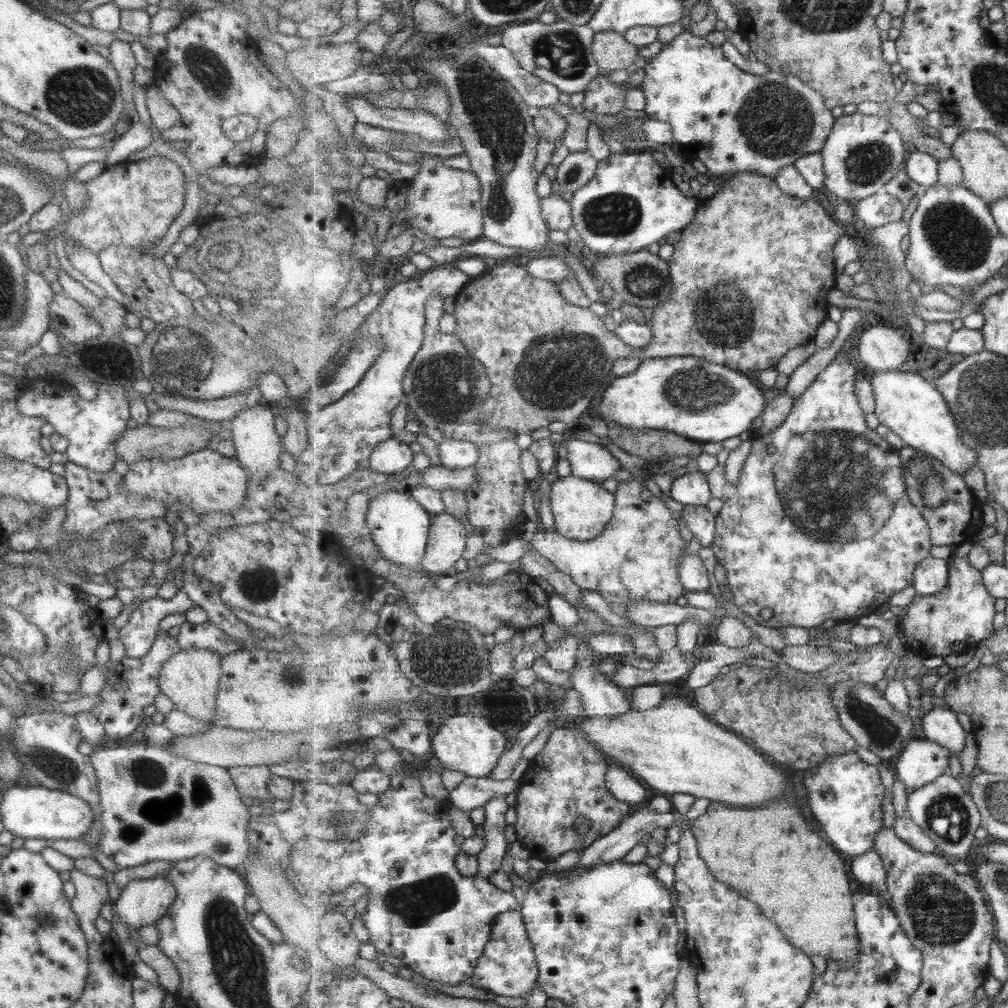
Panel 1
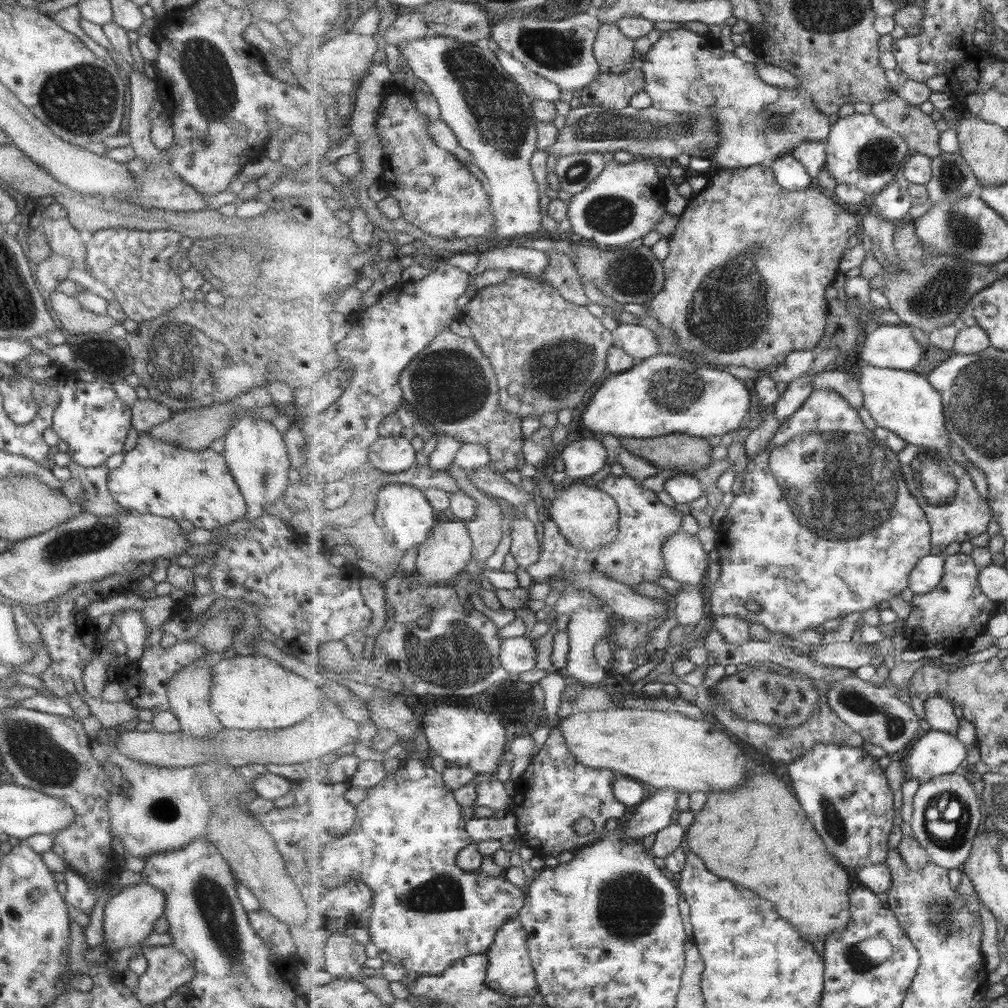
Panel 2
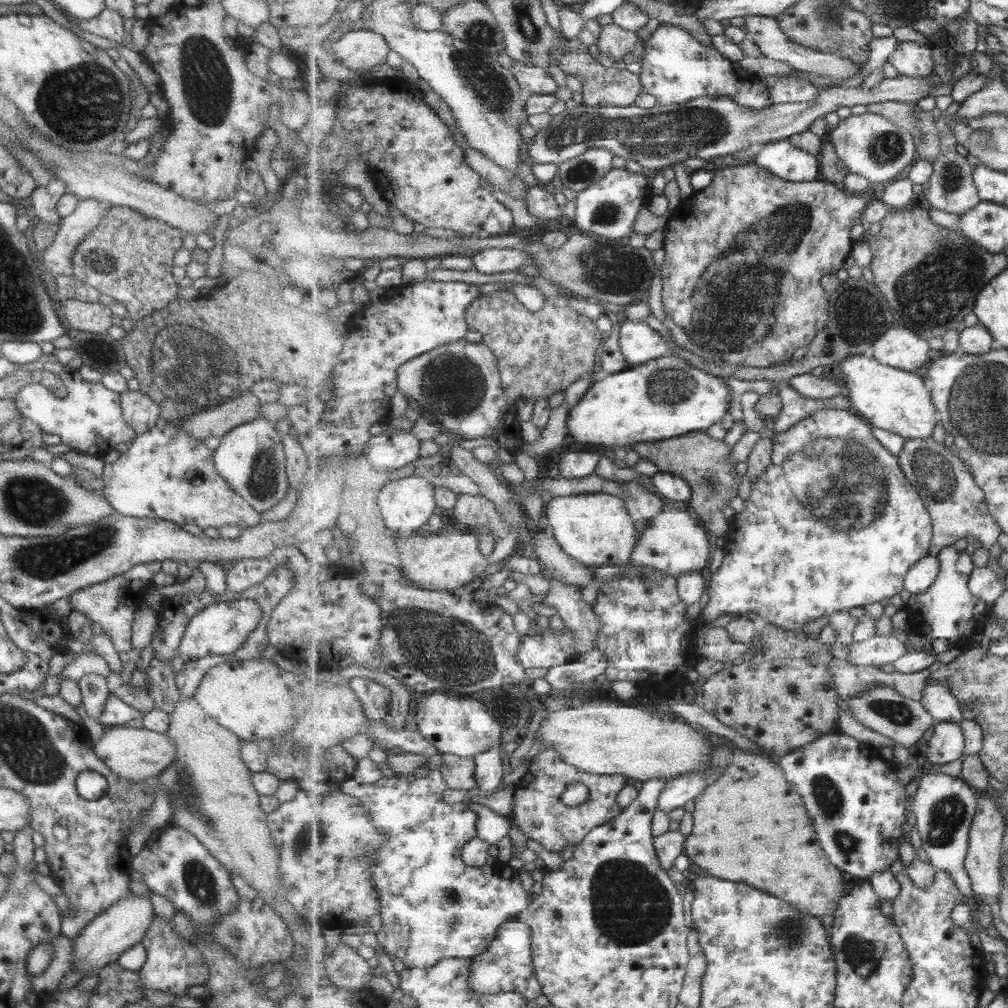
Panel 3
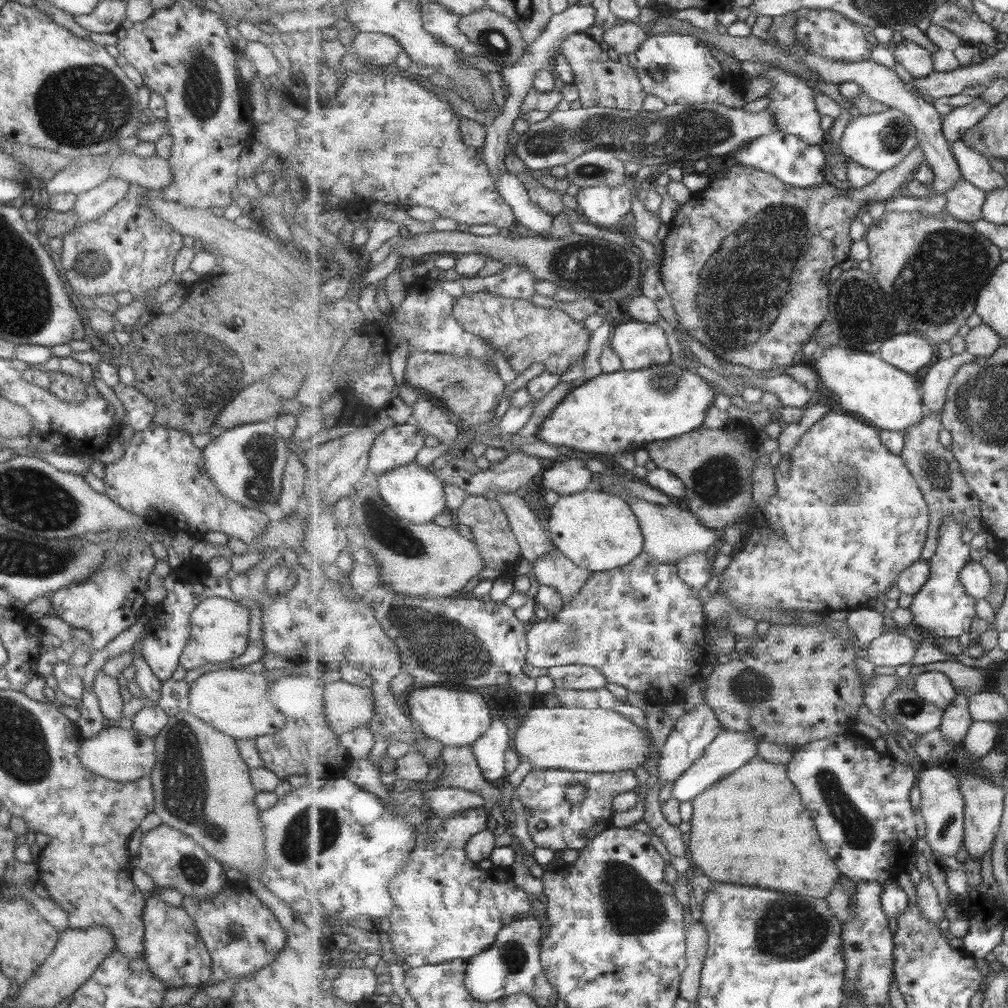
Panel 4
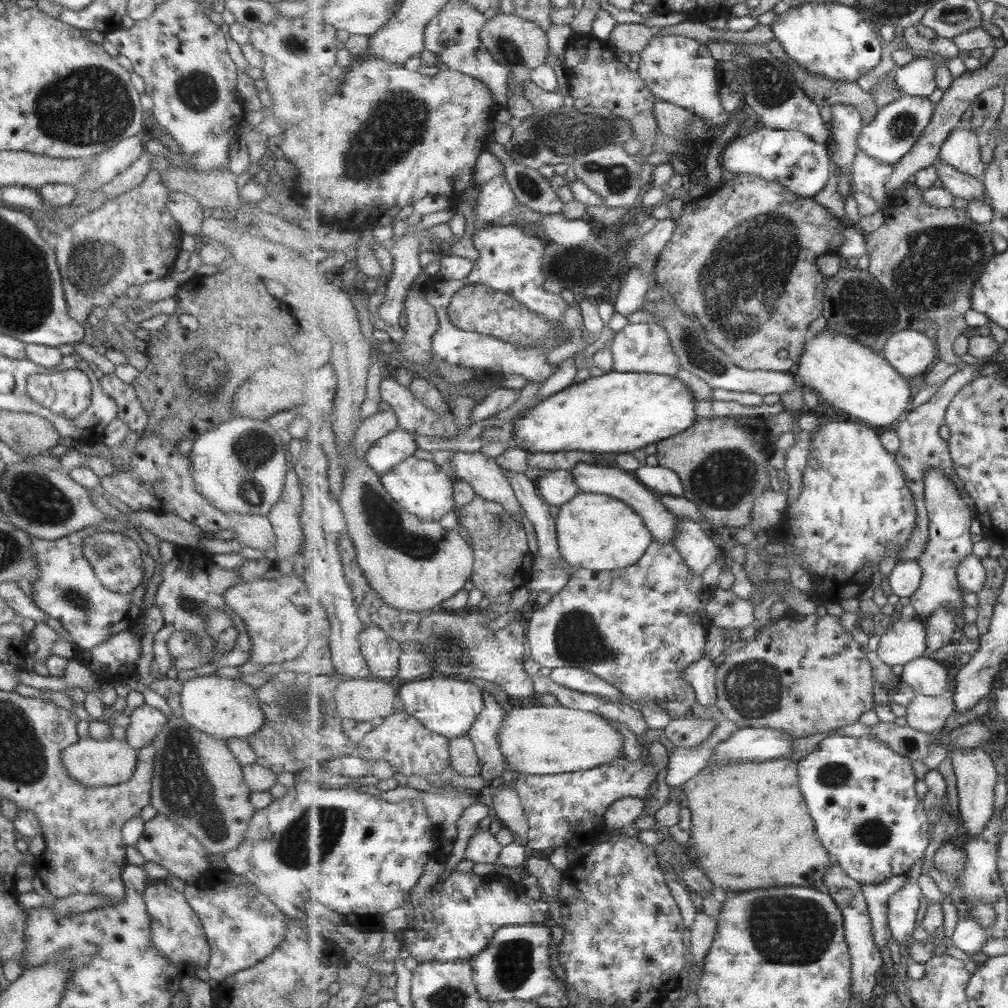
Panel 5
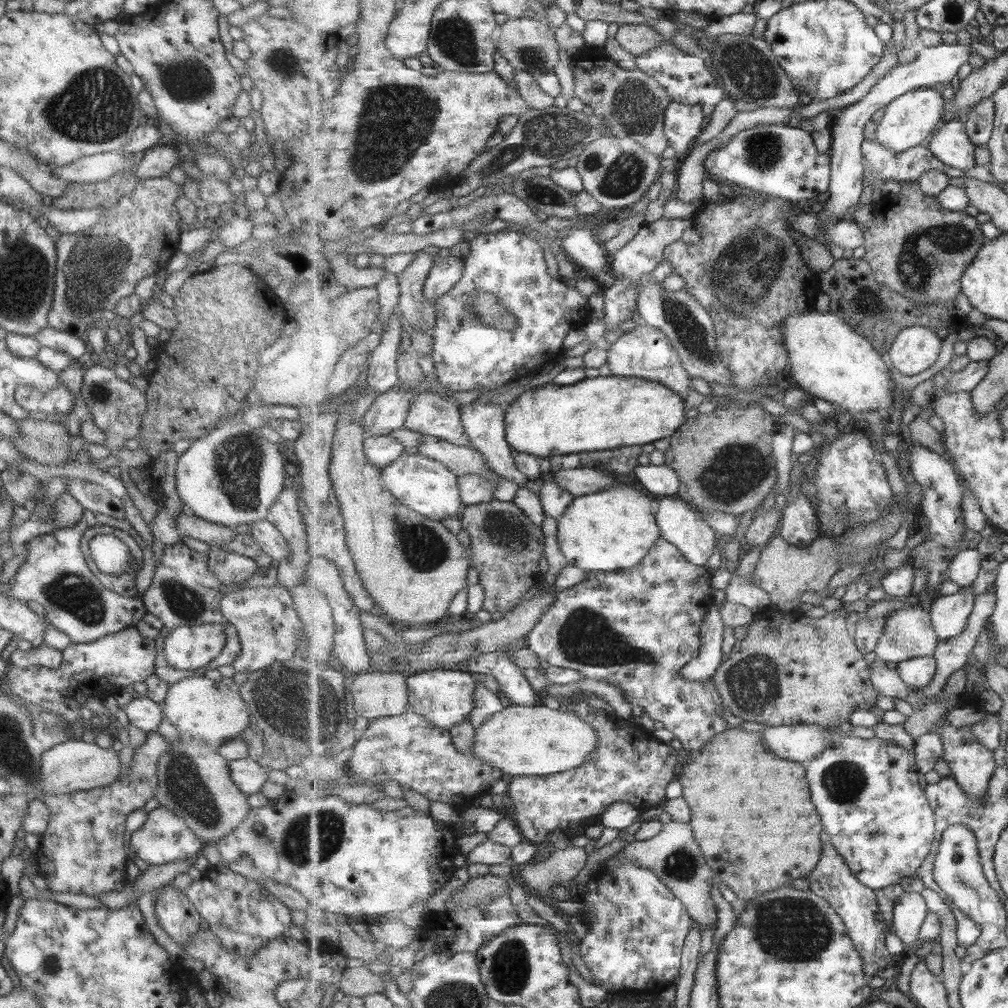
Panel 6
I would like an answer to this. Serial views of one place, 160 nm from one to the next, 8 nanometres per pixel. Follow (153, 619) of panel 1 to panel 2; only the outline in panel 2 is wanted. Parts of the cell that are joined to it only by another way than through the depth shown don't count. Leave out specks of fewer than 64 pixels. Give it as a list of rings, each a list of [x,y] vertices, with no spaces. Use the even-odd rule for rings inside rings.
[[[123,609],[112,615],[112,623],[117,625],[121,634],[121,641],[125,645],[127,660],[135,661],[144,652],[149,637],[149,630],[140,619],[140,612],[136,609]]]

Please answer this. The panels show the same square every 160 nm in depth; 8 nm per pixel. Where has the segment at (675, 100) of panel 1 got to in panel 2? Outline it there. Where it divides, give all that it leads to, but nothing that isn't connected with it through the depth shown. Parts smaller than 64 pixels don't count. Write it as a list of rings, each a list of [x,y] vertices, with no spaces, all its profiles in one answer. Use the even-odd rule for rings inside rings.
[[[679,27],[675,30],[663,31],[661,38],[653,45],[650,51],[641,56],[643,66],[641,67],[644,72],[644,79],[646,80],[647,94],[652,98],[652,106],[660,109],[669,109],[678,113],[685,113],[689,115],[715,115],[716,119],[720,122],[718,129],[720,130],[720,148],[715,151],[715,155],[711,157],[717,165],[722,166],[725,169],[739,169],[750,168],[757,165],[771,166],[777,158],[785,156],[786,154],[792,154],[794,150],[802,142],[807,141],[827,141],[830,132],[832,131],[831,120],[815,106],[813,101],[807,102],[797,94],[795,90],[789,90],[788,88],[779,88],[767,84],[758,72],[757,63],[743,62],[741,58],[735,56],[735,52],[732,50],[724,50],[717,40],[712,39],[710,35],[699,35],[691,30]]]

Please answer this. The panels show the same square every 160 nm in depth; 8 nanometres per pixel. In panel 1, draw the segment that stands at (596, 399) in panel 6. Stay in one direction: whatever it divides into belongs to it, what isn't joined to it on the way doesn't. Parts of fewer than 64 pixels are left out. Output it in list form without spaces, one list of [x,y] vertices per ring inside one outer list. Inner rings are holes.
[[[670,356],[643,360],[632,374],[617,377],[605,390],[598,408],[600,417],[607,424],[616,422],[634,430],[665,430],[677,433],[696,443],[723,442],[751,430],[757,416],[763,416],[766,408],[765,393],[759,389],[744,372],[715,364],[713,361],[696,356]]]

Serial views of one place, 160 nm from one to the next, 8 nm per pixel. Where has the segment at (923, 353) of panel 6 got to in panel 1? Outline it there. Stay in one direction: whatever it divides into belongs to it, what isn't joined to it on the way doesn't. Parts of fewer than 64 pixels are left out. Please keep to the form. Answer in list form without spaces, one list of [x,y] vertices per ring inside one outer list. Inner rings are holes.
[[[875,326],[862,333],[858,350],[865,366],[873,370],[897,370],[907,364],[913,347],[905,328]]]

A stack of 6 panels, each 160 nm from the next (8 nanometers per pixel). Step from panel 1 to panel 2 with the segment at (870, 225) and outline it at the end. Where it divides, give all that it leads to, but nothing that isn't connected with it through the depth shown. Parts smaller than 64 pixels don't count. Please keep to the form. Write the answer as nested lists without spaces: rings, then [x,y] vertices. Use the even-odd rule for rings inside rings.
[[[898,182],[890,184],[885,192],[873,202],[872,210],[885,220],[901,222],[906,220],[911,210],[911,196],[907,188],[901,188]]]

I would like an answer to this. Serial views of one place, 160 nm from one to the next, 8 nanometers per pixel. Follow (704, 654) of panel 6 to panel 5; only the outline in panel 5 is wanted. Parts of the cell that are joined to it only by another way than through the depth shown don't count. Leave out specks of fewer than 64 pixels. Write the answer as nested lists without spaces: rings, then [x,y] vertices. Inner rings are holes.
[[[705,655],[699,662],[689,666],[683,677],[685,681],[693,685],[698,696],[699,704],[703,706],[715,705],[718,698],[717,670],[719,661],[714,661],[713,658]]]

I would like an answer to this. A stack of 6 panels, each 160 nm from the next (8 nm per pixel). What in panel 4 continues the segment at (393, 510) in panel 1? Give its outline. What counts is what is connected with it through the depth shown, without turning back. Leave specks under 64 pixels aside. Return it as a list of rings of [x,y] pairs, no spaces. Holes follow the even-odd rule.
[[[411,461],[399,468],[379,475],[379,491],[385,502],[399,517],[413,521],[415,524],[433,523],[433,520],[448,508],[446,484],[429,467]]]

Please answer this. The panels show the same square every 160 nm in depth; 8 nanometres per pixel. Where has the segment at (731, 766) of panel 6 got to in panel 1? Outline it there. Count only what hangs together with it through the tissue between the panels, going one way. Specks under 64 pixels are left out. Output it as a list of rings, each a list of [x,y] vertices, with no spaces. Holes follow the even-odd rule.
[[[773,800],[757,808],[739,808],[721,801],[710,801],[707,811],[690,822],[696,836],[700,855],[705,856],[709,868],[719,880],[733,884],[745,892],[749,900],[757,900],[761,910],[771,920],[781,924],[789,940],[809,956],[818,954],[826,960],[837,959],[844,967],[856,965],[860,951],[860,936],[855,928],[851,880],[843,858],[821,838],[799,810],[787,800]]]

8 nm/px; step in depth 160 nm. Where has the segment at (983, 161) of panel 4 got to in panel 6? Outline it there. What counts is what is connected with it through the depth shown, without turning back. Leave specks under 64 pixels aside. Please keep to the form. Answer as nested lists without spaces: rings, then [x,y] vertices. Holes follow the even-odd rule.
[[[955,118],[935,131],[928,147],[938,160],[965,172],[977,168],[977,147],[969,138],[966,123],[958,122]]]

